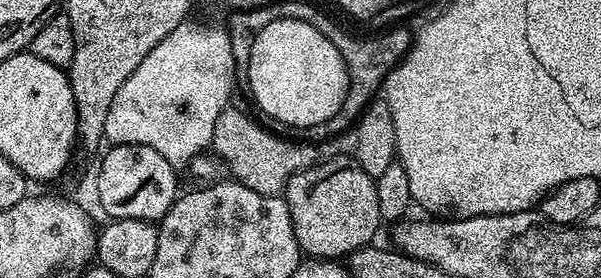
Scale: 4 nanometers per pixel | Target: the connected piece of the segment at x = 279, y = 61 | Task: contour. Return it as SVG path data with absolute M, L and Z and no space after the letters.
M276 20L271 22L271 26L263 26L263 30L259 30L253 37L253 45L251 46L249 58L249 87L248 95L253 95L253 100L262 108L265 116L270 116L276 122L285 123L289 130L294 128L305 128L311 130L316 124L322 124L330 120L337 111L343 106L343 98L349 93L349 75L347 74L347 66L343 62L343 58L339 54L339 50L335 50L335 46L323 34L319 34L319 30L315 30L315 26L311 26L302 20Z

